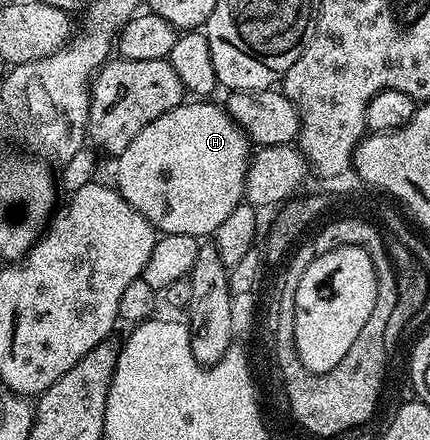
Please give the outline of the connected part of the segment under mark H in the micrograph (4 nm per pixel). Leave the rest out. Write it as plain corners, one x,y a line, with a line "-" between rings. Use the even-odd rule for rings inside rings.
189,99
180,105
176,105
171,111
159,115
159,119
147,123
147,127
143,127
143,131
139,131
139,135
135,135
135,139
131,139
131,143
127,143
124,151
116,154
117,181
115,180
115,188
117,192
121,194
121,198
127,204
135,207
135,211
139,211
139,215
143,215
150,221
158,234
174,233
175,235
191,235
198,239
208,238
205,236
208,233
209,236
216,234
217,228
223,223
223,219
227,219
227,215
231,215
231,211
235,211
235,207
242,204
245,195
245,176
251,160
251,142
228,112
222,106
220,109
219,106
212,105
211,102
212,100
209,99

